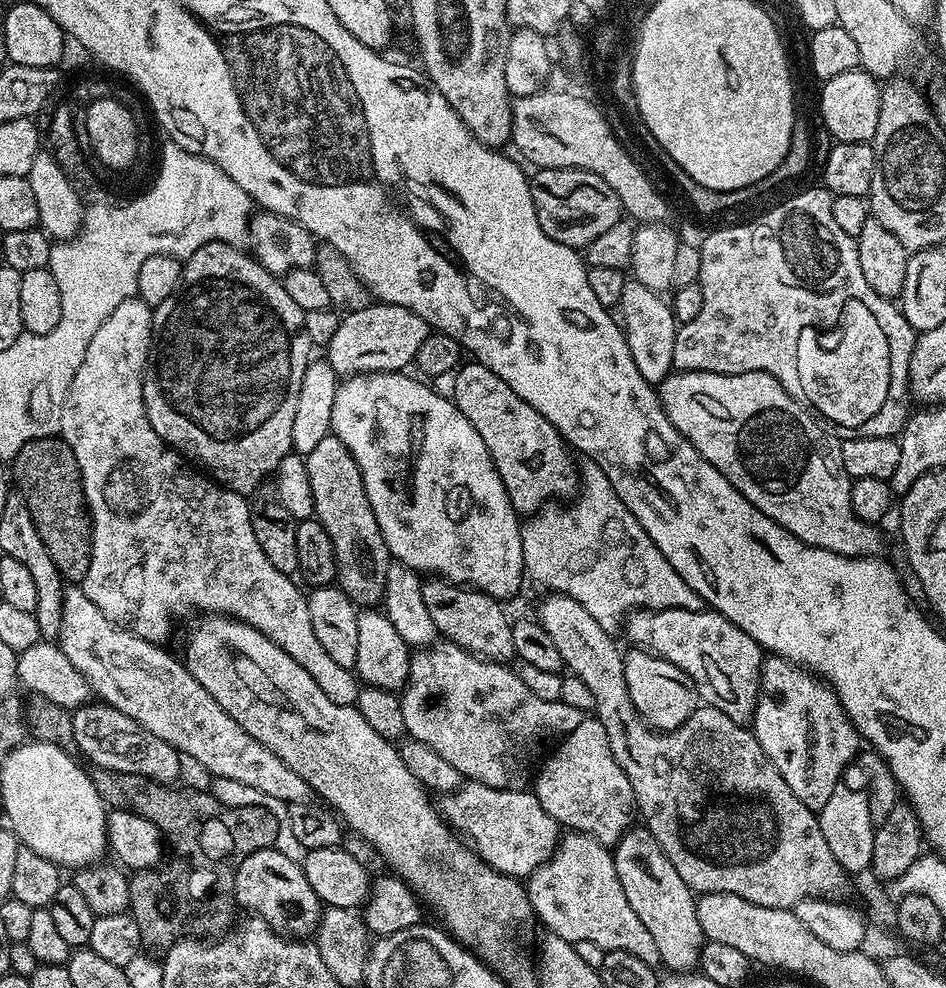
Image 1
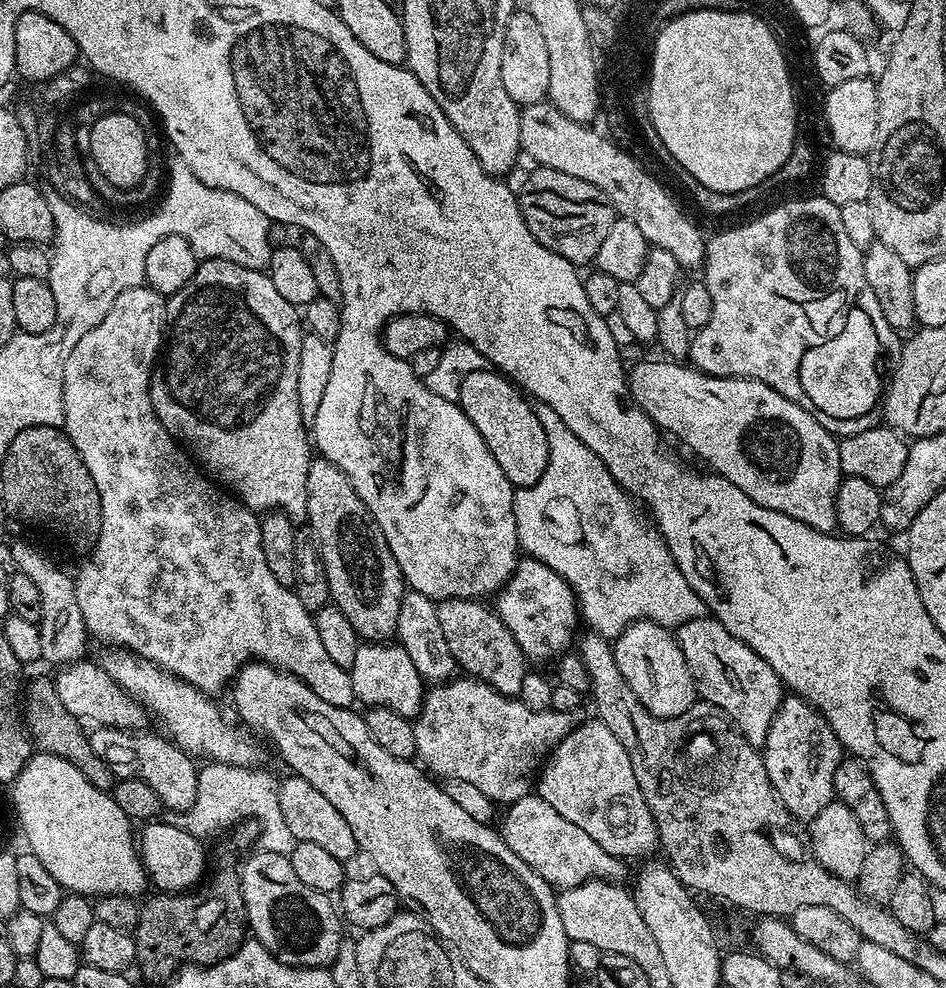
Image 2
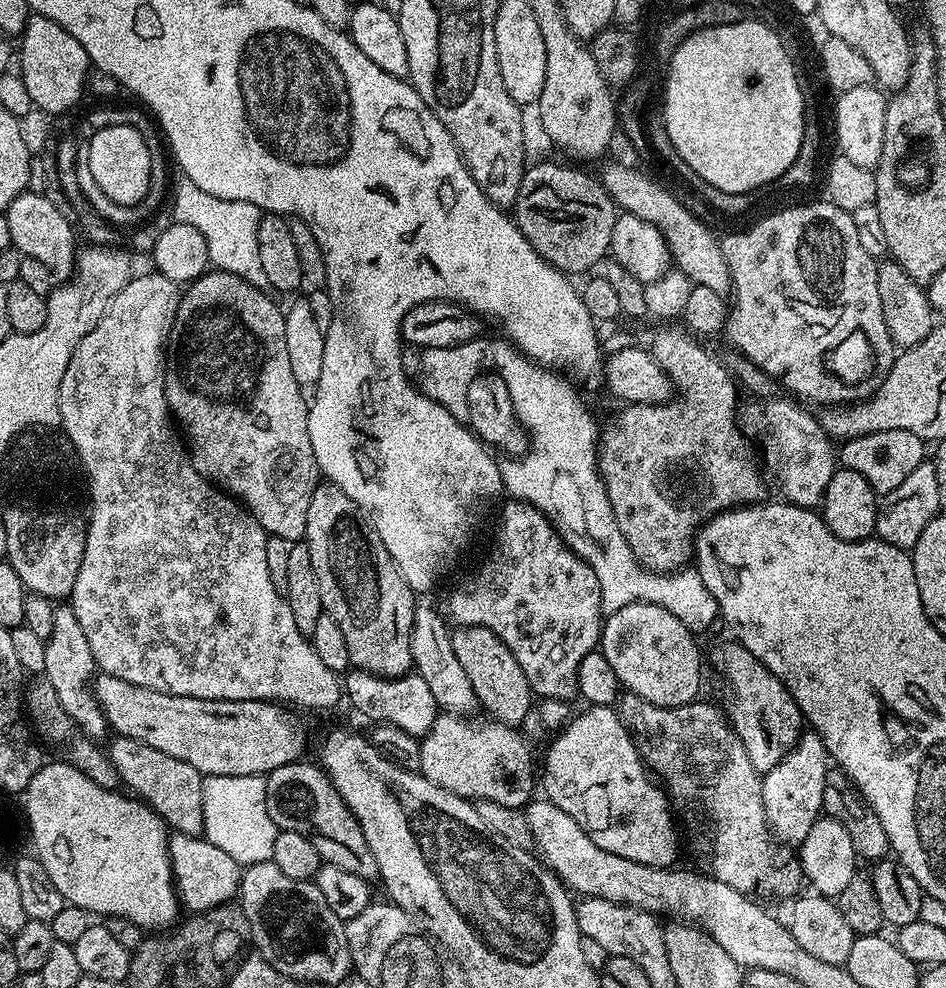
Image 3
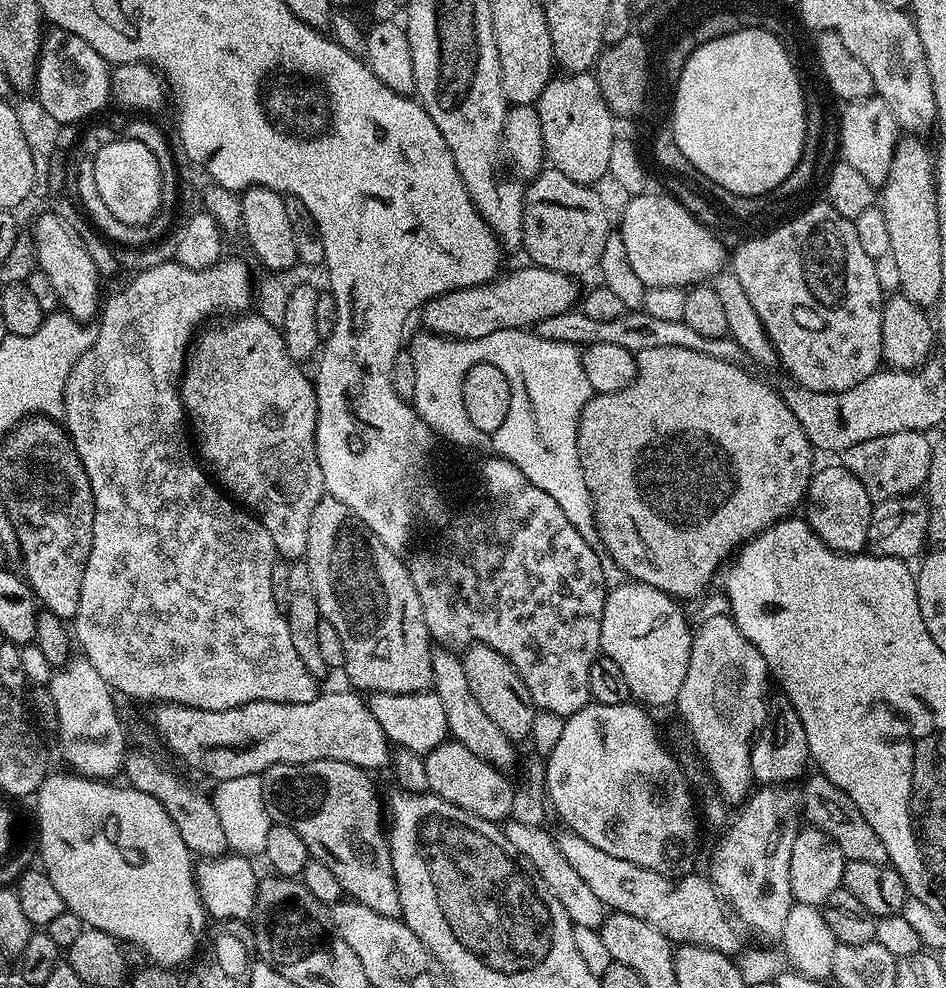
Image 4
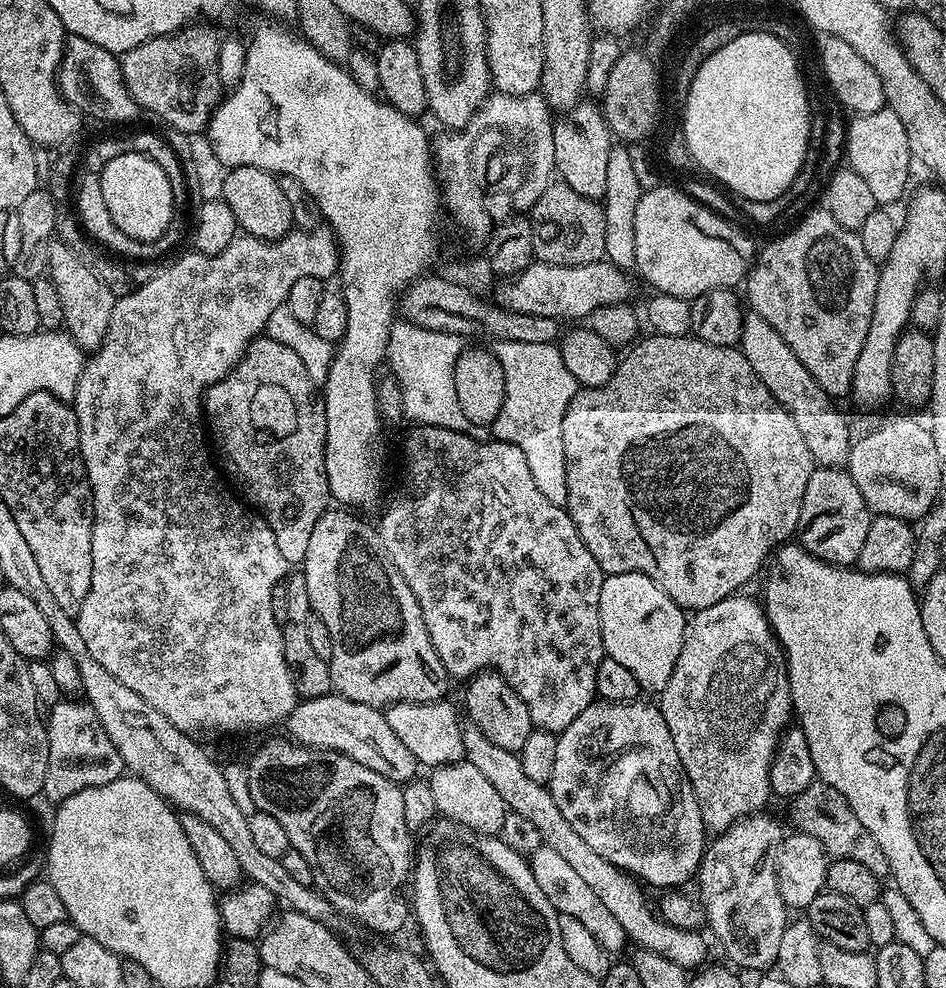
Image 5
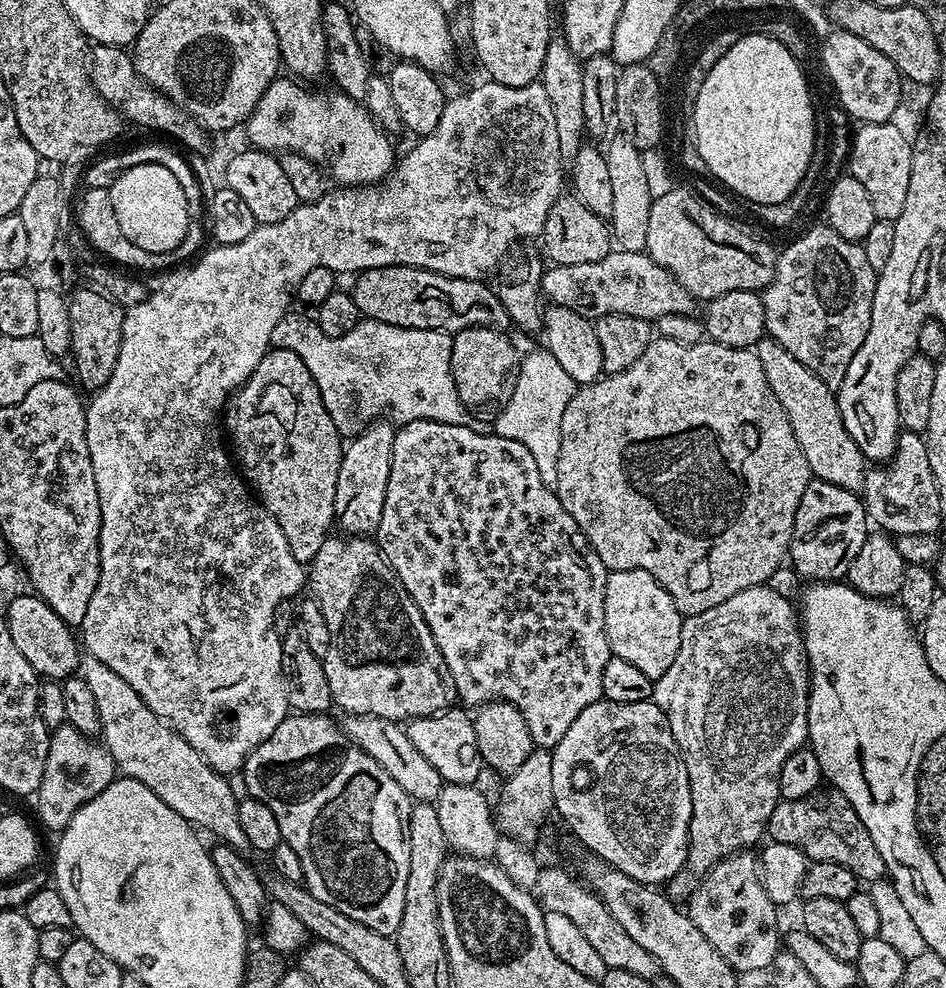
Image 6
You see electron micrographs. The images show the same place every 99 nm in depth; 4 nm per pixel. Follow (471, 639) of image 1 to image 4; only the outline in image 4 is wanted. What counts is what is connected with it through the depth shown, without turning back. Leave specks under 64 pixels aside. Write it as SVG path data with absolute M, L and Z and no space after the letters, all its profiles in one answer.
M471 644L462 652L462 670L466 670L466 679L475 700L482 706L483 712L498 725L498 730L506 734L513 742L523 741L530 734L530 722L534 722L536 703L530 698L530 690L526 690L526 682L510 666L498 650L485 644Z

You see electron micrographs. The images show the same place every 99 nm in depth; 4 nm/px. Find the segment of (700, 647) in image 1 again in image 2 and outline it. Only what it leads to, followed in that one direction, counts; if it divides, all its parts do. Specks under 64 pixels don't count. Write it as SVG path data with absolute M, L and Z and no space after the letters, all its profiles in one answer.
M715 618L681 624L674 635L692 671L699 699L720 709L731 720L732 727L744 735L746 742L763 745L782 699L782 685L774 670Z

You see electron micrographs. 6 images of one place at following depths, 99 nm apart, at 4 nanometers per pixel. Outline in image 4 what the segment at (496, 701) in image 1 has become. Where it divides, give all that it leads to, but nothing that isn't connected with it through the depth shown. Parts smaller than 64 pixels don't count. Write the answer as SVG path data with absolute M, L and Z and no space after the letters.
M455 742L442 743L434 751L427 753L424 761L429 792L446 798L446 802L454 802L454 806L462 806L462 810L483 820L504 822L511 817L516 793L514 784L504 777L507 775L501 769L478 758L478 754L470 754L466 746Z

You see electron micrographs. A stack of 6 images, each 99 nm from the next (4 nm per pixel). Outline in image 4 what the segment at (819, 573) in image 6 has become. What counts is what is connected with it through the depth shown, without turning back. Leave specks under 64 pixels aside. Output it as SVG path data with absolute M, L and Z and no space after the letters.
M843 463L828 464L825 468L817 467L808 483L806 497L806 519L808 524L822 538L822 542L830 550L841 554L860 554L868 543L868 527L872 517L874 501L866 494L862 482L846 470Z

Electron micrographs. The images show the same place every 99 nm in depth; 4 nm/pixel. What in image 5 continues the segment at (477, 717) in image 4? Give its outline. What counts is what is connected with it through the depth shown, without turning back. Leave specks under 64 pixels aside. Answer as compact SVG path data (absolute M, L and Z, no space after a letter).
M475 726L465 727L462 740L467 763L473 764L494 785L494 790L502 794L502 802L509 812L517 812L534 822L541 841L547 847L558 850L558 854L570 866L574 866L575 872L590 885L590 890L594 890L596 897L613 912L614 919L622 926L622 930L626 930L633 945L650 950L654 954L662 954L662 958L670 958L670 962L678 962L678 966L686 970L699 969L707 961L704 959L708 956L709 941L704 941L697 929L667 924L658 915L657 909L648 905L643 892L645 889L635 879L629 878L613 864L606 862L606 858L602 858L595 850L590 850L590 846L586 846L586 842L582 842L581 836L574 831L574 826L566 822L562 810L558 810L558 805L547 787L534 782L534 778L526 775L517 753L496 746Z

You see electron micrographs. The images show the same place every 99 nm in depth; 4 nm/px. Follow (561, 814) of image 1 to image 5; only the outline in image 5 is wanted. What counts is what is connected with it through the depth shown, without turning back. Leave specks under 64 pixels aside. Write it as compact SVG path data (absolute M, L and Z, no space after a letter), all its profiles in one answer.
M643 699L634 700L631 704L612 704L609 700L600 700L586 706L586 710L582 710L582 714L578 714L578 718L574 718L574 722L570 722L570 726L566 726L566 730L556 737L558 755L554 758L554 774L548 779L546 787L558 805L558 810L562 810L566 822L574 826L574 831L581 836L582 842L586 842L586 846L590 846L590 850L595 850L602 858L606 858L606 862L610 862L621 872L645 885L653 884L654 887L660 888L659 890L676 890L684 886L680 884L686 883L691 876L693 879L700 871L706 847L706 839L704 840L706 829L702 822L702 810L698 806L698 798L682 766L682 758L678 758L678 750L674 750L674 738L670 738L670 726L666 726L666 718L662 718L655 703L644 703Z

